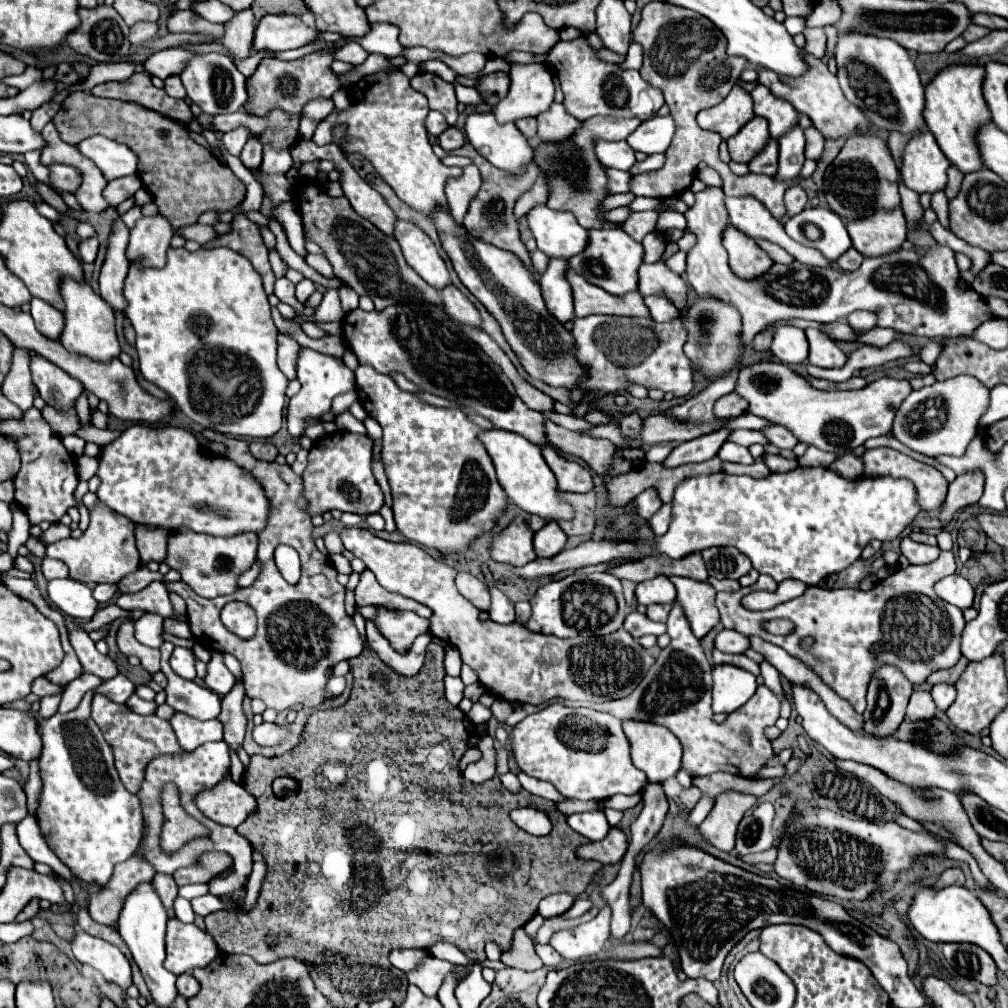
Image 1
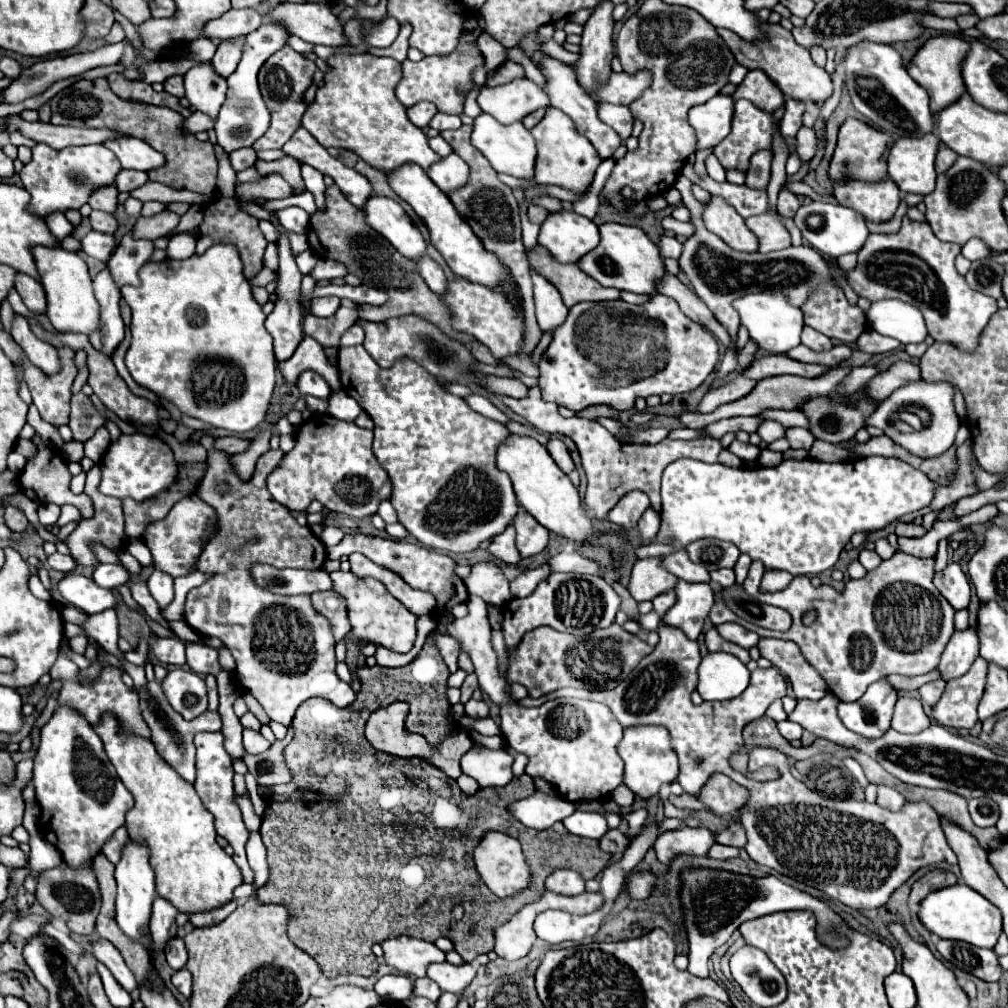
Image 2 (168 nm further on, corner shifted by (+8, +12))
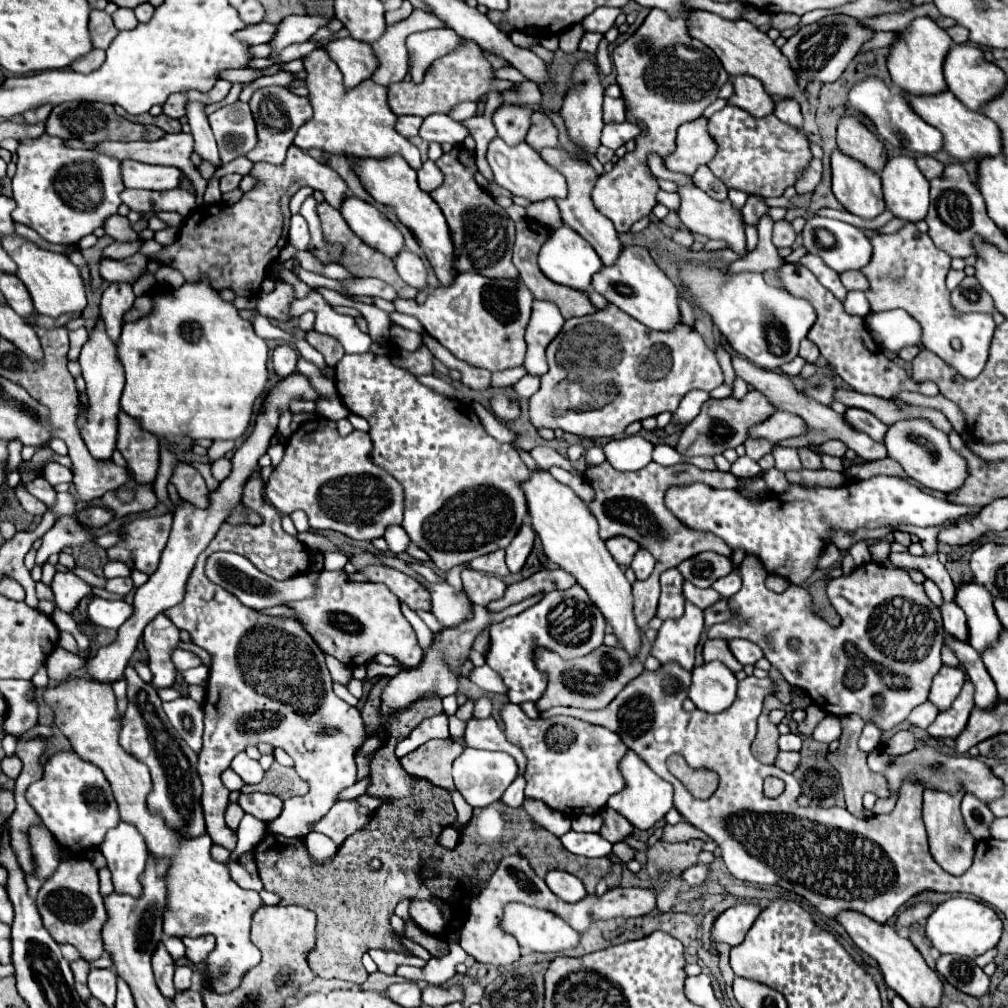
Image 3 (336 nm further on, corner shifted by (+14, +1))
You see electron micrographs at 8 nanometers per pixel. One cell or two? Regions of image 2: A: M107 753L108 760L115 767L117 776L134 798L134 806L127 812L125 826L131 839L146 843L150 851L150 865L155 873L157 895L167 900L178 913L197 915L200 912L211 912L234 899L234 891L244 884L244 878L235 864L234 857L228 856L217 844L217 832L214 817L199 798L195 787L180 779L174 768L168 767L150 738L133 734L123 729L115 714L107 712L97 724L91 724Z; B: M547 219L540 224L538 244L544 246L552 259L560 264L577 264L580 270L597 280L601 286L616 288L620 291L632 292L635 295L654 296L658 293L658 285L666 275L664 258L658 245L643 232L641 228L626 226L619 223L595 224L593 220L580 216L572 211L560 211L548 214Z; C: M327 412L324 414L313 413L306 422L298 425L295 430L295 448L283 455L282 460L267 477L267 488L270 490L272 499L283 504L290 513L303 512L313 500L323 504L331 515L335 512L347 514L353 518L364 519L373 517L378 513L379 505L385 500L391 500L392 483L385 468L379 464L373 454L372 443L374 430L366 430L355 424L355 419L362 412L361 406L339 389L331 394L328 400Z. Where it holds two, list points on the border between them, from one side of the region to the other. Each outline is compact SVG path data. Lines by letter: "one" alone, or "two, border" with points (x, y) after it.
A: one
B: two, border (598, 225), (600, 238), (598, 245), (588, 252), (577, 264)
C: two, border (326, 413), (338, 419), (354, 421)

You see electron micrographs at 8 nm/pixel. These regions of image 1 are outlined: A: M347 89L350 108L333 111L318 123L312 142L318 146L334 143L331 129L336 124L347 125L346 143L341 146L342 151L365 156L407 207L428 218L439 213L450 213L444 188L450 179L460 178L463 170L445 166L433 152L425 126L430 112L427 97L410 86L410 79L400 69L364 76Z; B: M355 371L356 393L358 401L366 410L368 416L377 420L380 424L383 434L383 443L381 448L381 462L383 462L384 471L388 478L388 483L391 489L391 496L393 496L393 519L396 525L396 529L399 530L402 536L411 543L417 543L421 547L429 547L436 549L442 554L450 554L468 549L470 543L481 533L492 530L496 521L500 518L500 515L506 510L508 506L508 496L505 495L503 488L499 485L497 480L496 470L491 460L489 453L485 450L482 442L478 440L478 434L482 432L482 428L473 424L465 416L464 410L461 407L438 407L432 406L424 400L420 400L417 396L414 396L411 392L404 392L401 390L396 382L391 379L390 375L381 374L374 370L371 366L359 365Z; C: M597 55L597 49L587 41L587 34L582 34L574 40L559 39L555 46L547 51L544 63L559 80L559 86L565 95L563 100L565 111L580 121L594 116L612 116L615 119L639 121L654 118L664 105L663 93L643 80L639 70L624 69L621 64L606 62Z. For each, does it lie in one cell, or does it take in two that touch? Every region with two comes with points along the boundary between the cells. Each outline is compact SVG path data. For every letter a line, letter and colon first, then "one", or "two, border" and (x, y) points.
A: one
B: one
C: one

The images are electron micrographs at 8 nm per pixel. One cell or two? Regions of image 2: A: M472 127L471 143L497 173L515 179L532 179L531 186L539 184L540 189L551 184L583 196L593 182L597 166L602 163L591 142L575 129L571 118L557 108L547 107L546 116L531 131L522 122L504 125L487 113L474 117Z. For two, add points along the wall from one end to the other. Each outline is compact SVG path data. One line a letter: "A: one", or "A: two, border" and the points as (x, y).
A: two, border (531, 131), (530, 134), (536, 145), (532, 178)

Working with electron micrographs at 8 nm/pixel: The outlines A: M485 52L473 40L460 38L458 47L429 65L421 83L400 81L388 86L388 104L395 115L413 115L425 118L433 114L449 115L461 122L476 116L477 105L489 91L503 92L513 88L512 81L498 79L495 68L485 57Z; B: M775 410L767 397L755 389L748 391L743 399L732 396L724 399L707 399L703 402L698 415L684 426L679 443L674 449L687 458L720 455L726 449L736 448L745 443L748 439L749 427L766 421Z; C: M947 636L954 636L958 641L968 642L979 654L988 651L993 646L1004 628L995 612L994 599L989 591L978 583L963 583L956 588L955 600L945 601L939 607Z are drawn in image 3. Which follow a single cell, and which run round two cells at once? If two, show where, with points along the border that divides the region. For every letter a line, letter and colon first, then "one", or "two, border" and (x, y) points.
A: two, border (475, 102), (459, 102), (448, 114)
B: one
C: two, border (954, 600), (965, 615), (968, 641)

